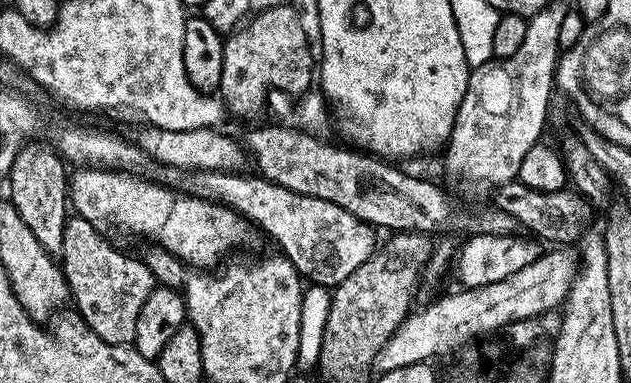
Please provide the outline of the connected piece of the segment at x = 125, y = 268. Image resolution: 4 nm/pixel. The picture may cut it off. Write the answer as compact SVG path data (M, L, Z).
M79 216L67 219L64 226L64 251L59 261L62 263L64 278L68 281L68 292L71 301L76 301L75 309L86 325L96 333L106 344L127 346L134 340L134 328L138 328L138 312L142 312L142 304L146 304L146 296L156 289L158 283L150 268L139 257L131 258L120 250L115 250L103 238L101 227L95 226L90 220Z

